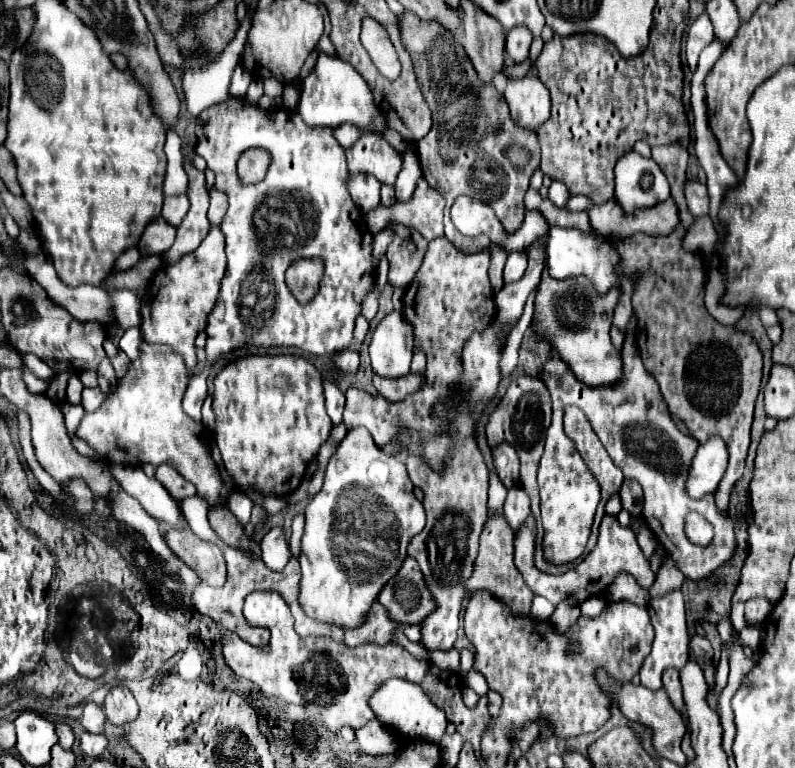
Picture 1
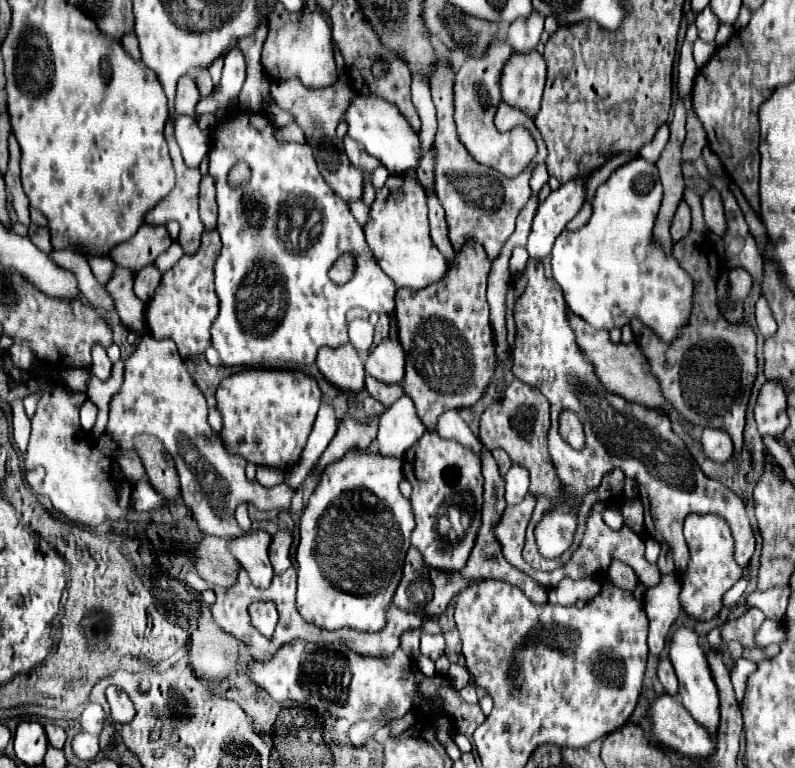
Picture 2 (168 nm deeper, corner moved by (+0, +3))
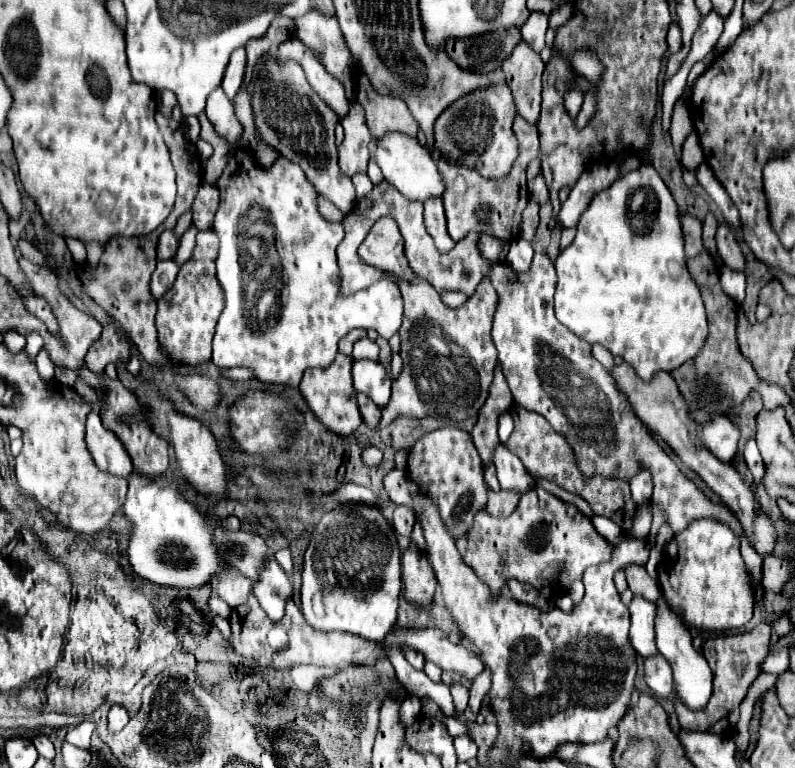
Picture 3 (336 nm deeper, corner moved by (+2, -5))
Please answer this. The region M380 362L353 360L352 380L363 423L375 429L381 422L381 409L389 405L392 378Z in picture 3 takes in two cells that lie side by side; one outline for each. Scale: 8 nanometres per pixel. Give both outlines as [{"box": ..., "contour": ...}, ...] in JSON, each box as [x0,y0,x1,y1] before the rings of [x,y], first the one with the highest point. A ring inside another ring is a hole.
[{"box":[352,360,392,408],"contour":[[[353,360],[352,380],[356,393],[365,394],[379,408],[389,405],[391,397],[392,378],[380,362],[372,360]]]},{"box":[356,393,381,429],"contour":[[[357,393],[356,399],[363,423],[375,429],[381,422],[381,408],[376,406],[372,399],[365,397],[365,394]]]}]

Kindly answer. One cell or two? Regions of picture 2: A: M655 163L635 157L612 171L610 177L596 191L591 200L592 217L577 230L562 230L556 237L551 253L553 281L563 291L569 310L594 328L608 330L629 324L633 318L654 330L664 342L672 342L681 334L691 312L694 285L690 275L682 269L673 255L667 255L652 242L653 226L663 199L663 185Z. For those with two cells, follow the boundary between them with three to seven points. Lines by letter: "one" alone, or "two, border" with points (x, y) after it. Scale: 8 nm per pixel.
A: one

